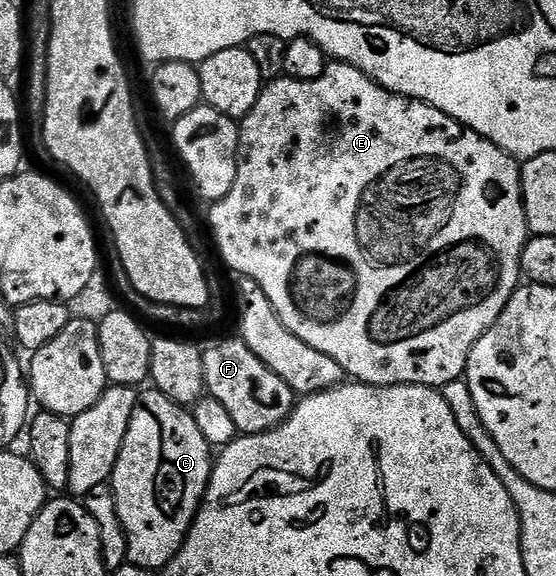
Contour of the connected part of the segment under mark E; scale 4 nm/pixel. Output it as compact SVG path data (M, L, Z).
M333 62L324 75L314 81L298 81L287 77L271 80L261 90L260 100L254 105L254 109L250 109L250 113L239 124L239 128L240 158L236 165L234 185L230 189L230 193L226 193L224 199L215 200L209 206L212 208L208 211L208 223L212 226L212 235L216 238L216 247L220 250L225 265L230 270L237 271L237 276L252 279L258 285L262 285L262 293L266 293L270 305L274 305L282 325L286 325L286 329L290 329L290 333L294 333L294 337L306 341L306 345L310 345L310 349L318 349L318 353L326 353L326 357L338 361L338 365L342 365L344 374L349 380L357 383L368 383L372 387L418 385L419 387L443 389L450 381L461 378L468 370L468 358L474 349L474 345L490 330L494 321L498 321L502 309L506 309L510 297L522 283L520 258L522 257L522 249L530 238L530 232L524 212L522 189L520 188L521 164L516 158L513 155L507 155L502 149L498 149L498 145L494 145L486 137L474 133L468 127L463 127L454 117L442 113L442 109L434 109L429 103L423 103L417 99L408 99L404 95L388 91L370 77L366 77L366 73L362 73L356 67L351 67L348 63Z

